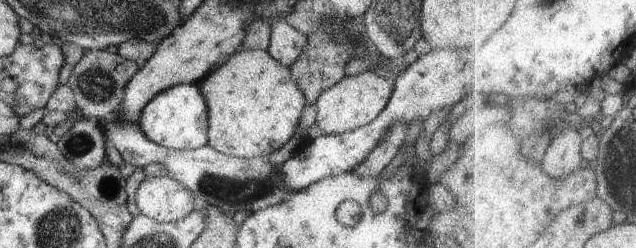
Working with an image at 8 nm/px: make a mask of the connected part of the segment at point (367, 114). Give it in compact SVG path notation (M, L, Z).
M367 70L354 76L344 76L337 84L322 92L316 100L317 132L321 135L338 135L369 124L387 106L393 84Z

